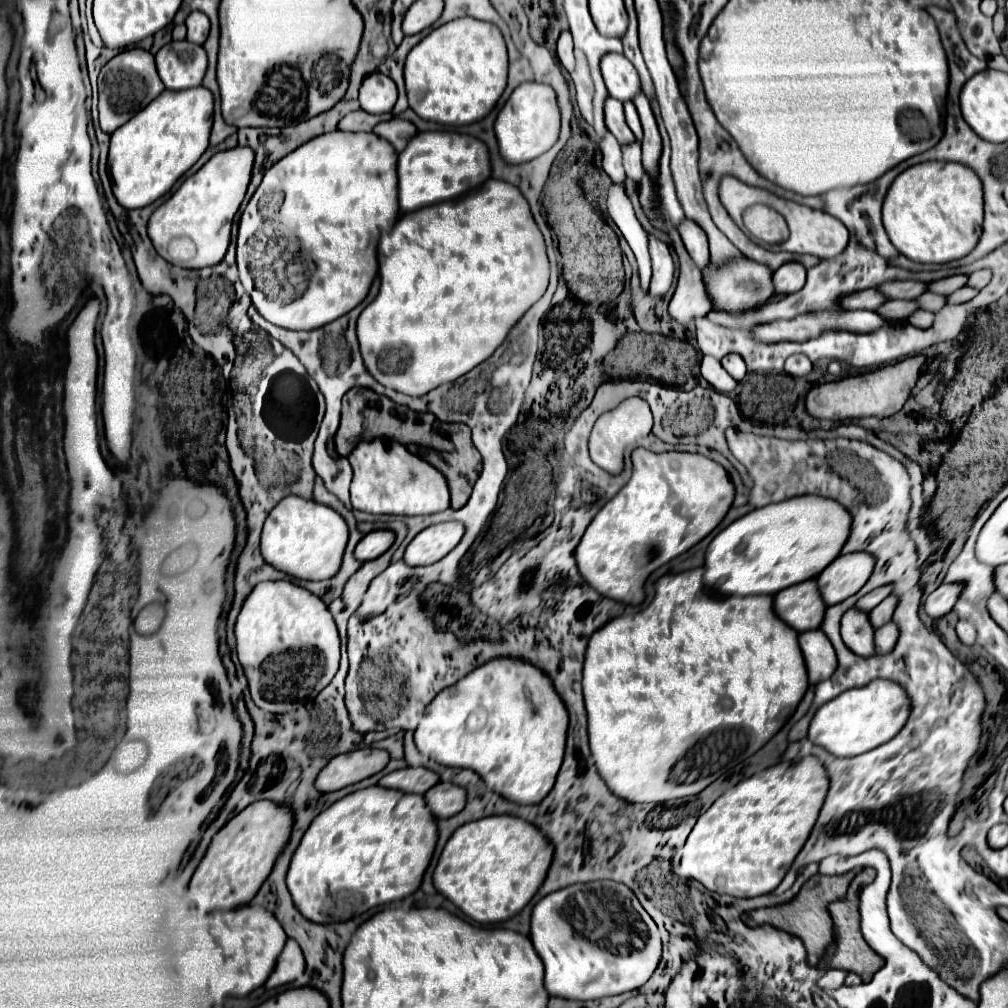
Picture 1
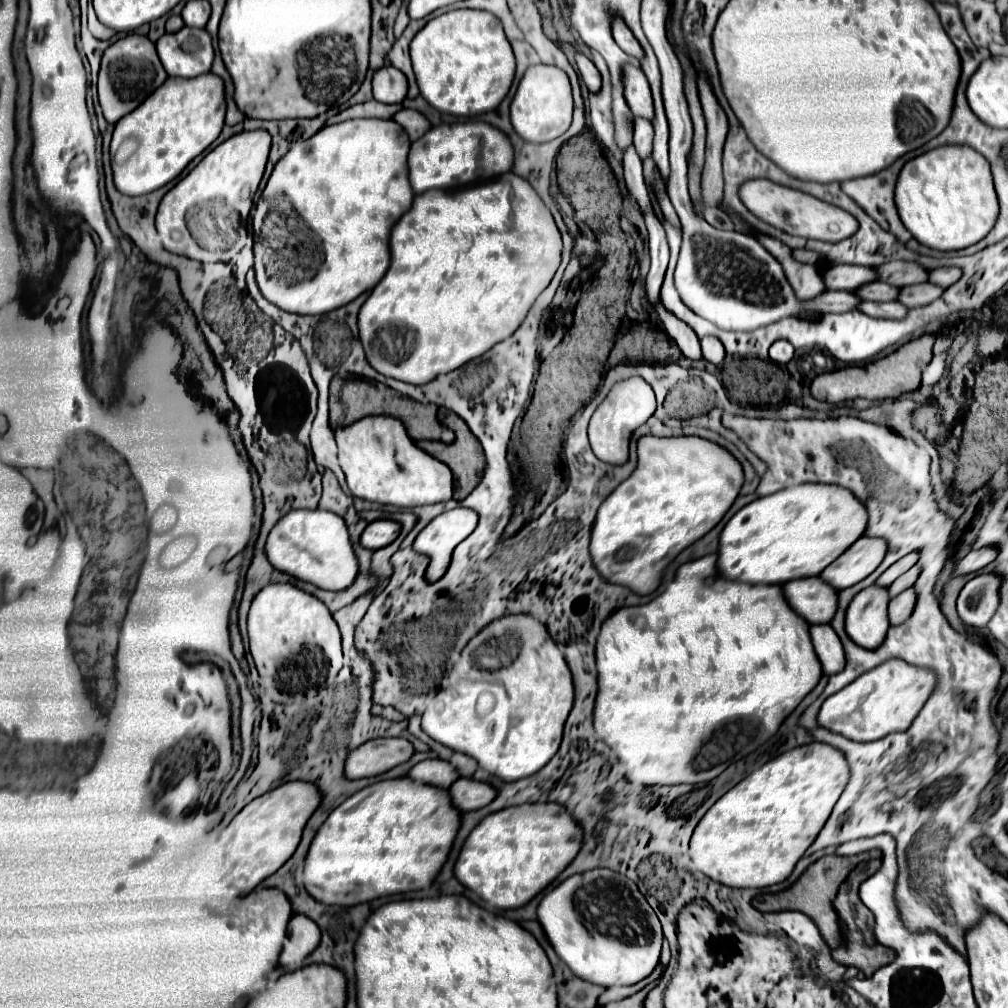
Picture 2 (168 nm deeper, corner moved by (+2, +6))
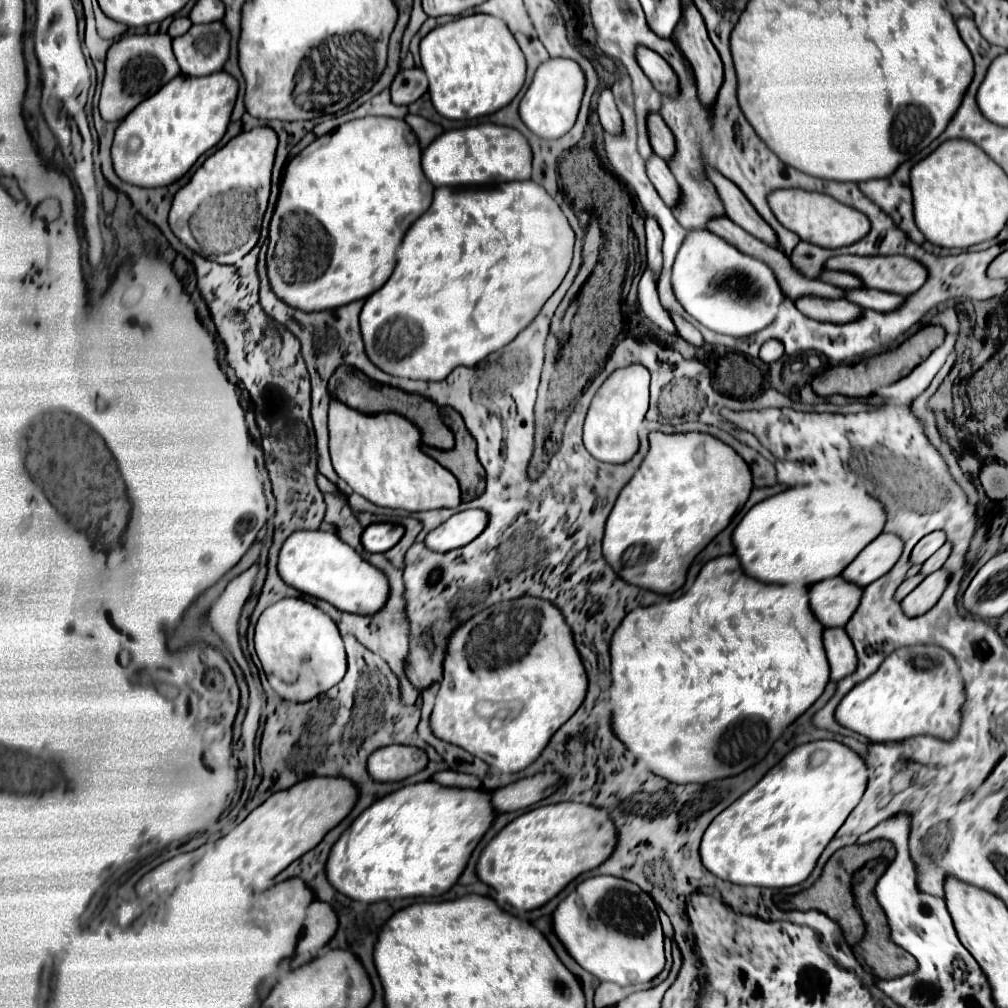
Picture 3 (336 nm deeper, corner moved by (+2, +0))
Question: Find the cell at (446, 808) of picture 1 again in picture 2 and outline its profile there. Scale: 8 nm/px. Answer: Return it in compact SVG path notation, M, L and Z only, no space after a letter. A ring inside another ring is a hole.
M459 778L451 788L451 798L453 804L463 810L479 810L483 806L487 806L489 802L493 802L495 798L495 788L487 782L477 782L473 778Z

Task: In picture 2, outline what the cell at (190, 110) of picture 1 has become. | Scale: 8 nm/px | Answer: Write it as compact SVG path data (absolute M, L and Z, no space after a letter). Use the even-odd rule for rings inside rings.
M213 72L195 78L167 78L135 114L127 114L123 122L115 124L111 154L127 136L139 138L139 150L125 162L113 162L113 180L119 192L139 196L149 194L173 178L177 178L183 168L199 156L219 134L225 124L225 84Z

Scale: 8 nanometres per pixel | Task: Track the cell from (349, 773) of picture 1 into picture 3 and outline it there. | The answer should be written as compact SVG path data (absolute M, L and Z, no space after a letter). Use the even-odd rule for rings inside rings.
M383 746L367 760L367 772L377 782L397 782L417 774L427 764L423 750L415 746Z

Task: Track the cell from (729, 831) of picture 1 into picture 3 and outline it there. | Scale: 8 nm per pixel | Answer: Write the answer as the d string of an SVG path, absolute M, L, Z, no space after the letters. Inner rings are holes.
M831 740L797 746L749 792L715 816L699 848L703 866L739 886L795 886L811 874L845 816L861 800L865 786L867 766L847 746Z

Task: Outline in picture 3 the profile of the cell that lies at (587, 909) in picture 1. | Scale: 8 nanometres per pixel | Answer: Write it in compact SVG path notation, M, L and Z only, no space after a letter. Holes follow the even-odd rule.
M593 876L583 880L553 912L553 932L565 946L567 954L589 974L597 976L601 982L615 982L619 986L633 986L641 982L651 982L665 966L663 956L663 932L657 916L657 908L649 894L639 886L615 878L615 876Z

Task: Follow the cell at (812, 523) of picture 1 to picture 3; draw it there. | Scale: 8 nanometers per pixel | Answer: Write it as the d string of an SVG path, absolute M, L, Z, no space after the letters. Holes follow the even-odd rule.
M807 484L755 504L733 530L735 556L747 576L765 584L811 586L839 576L885 524L883 506L861 486Z

